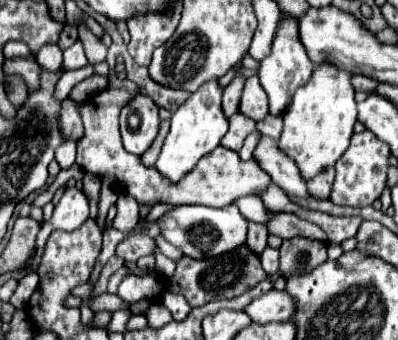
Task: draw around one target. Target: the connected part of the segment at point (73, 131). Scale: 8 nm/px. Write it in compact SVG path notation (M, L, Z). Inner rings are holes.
M65 99L63 107L61 107L61 127L65 133L65 139L71 139L77 143L77 139L83 137L83 123L81 123L81 115L79 109L75 105L75 101Z

